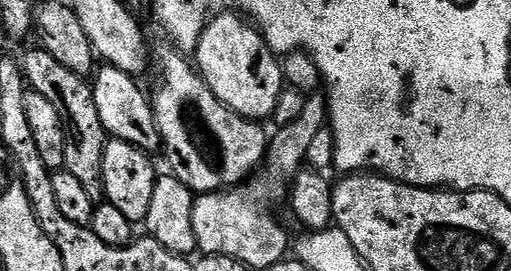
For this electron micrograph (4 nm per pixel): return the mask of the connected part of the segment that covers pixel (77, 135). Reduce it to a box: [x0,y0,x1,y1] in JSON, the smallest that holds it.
[19,49,106,205]

